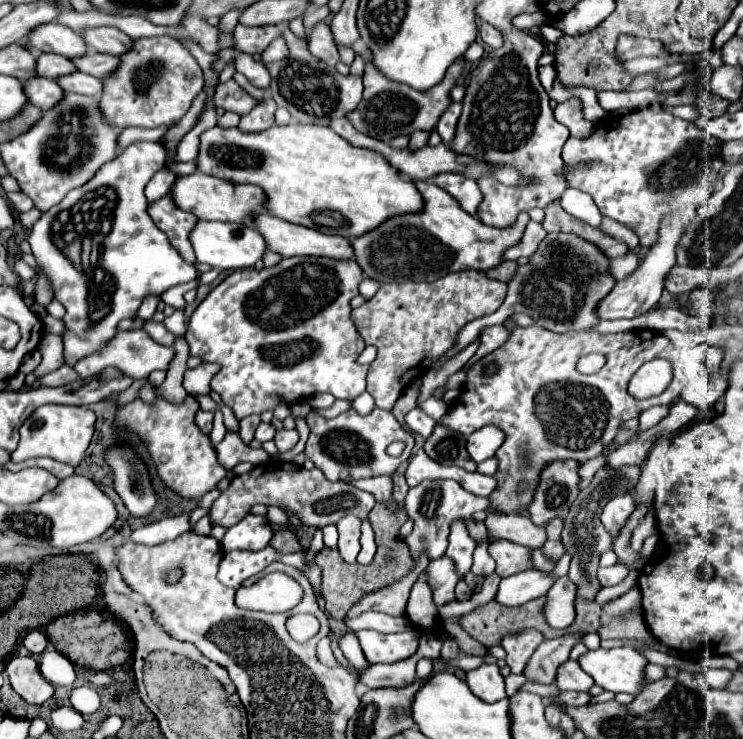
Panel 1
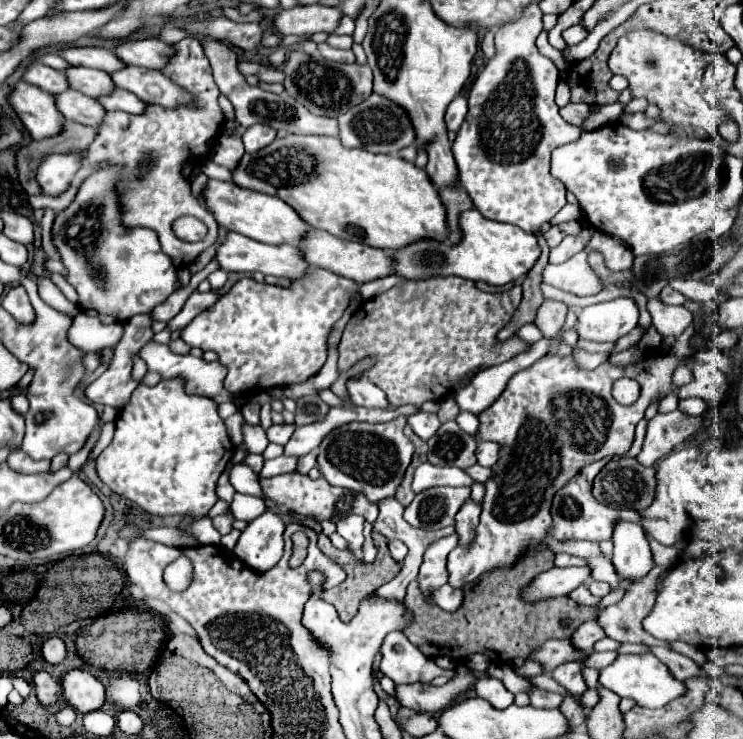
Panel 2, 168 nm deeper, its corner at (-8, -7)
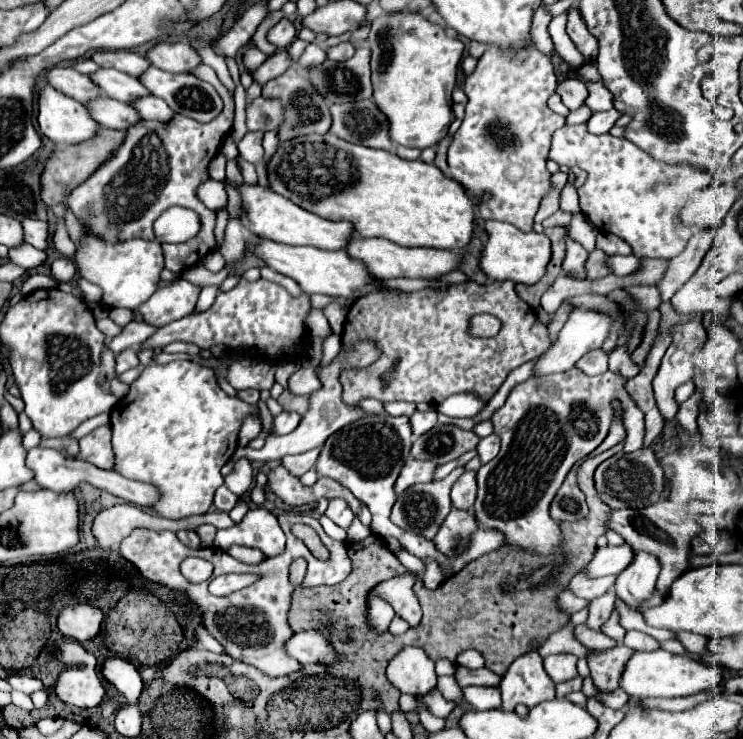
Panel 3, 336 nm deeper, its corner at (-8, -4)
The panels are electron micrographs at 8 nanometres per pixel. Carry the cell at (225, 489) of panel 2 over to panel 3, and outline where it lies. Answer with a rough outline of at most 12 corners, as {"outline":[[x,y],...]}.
{"outline":[[239,459],[224,477],[232,493],[240,497],[250,489],[251,462]]}

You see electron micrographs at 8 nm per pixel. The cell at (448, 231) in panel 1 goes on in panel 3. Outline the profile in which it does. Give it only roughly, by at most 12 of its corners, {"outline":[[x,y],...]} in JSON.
{"outline":[[486,221],[480,267],[534,285],[552,257],[544,233]]}

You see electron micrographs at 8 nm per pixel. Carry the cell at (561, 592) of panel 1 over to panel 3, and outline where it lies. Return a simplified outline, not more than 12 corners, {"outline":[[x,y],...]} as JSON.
{"outline":[[565,590],[558,595],[561,611],[574,614],[588,602]]}

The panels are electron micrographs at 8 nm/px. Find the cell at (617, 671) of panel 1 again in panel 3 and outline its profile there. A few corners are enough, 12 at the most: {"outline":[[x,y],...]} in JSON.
{"outline":[[664,649],[634,653],[630,697],[718,691],[722,668]]}

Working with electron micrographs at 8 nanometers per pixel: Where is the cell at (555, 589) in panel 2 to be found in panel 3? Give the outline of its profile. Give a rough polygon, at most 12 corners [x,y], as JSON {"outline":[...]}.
{"outline":[[628,543],[602,547],[586,565],[590,577],[620,575],[634,561]]}

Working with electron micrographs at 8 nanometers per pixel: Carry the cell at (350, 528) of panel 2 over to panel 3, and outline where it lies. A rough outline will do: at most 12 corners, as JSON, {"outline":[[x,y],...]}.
{"outline":[[332,499],[324,515],[348,529],[354,513],[344,499]]}

